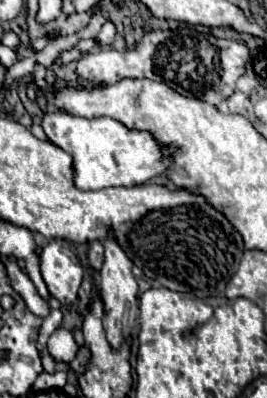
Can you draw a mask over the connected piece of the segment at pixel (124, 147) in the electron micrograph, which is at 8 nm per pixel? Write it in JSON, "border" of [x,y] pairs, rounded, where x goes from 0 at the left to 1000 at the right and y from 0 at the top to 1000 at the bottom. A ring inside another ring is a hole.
{"border":[[[243,279],[169,284],[161,324],[176,349],[273,394],[273,460],[303,480],[363,480],[393,470],[506,470],[603,440],[633,410],[648,374],[588,364],[543,329],[483,329],[461,309],[363,294],[318,299]]]}

